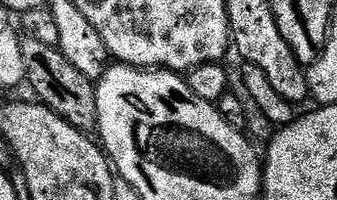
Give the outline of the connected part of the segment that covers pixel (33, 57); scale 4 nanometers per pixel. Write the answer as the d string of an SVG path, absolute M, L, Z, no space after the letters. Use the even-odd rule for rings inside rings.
M34 38L21 43L23 62L26 66L25 81L30 84L33 94L41 103L75 126L88 132L97 125L98 111L96 110L95 83L84 77L57 48Z

